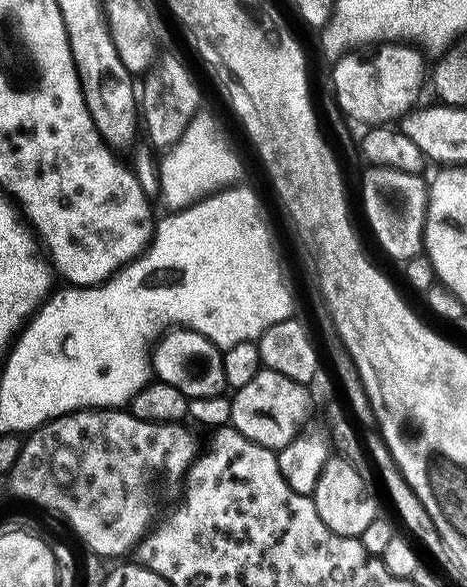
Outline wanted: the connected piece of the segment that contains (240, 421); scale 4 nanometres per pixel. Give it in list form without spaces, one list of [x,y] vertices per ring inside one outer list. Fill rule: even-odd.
[[[260,369],[260,371],[255,373],[255,377],[247,382],[247,385],[243,385],[242,388],[232,392],[231,426],[234,431],[239,432],[243,437],[247,437],[267,449],[279,452],[291,440],[302,434],[304,427],[301,426],[309,419],[309,395],[311,399],[311,391],[309,390],[310,388],[306,384],[299,381],[291,381],[291,377],[283,377],[283,373]]]

